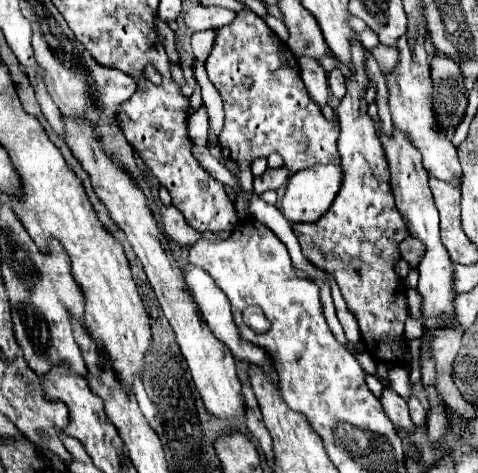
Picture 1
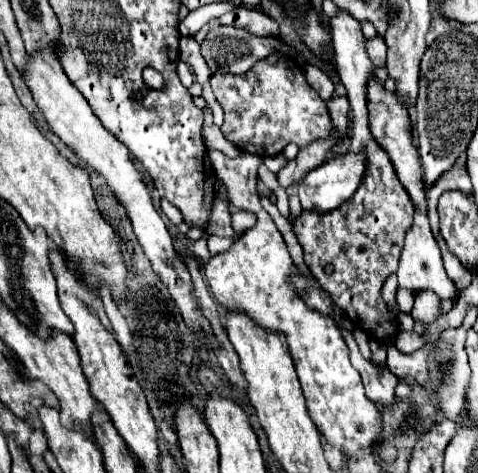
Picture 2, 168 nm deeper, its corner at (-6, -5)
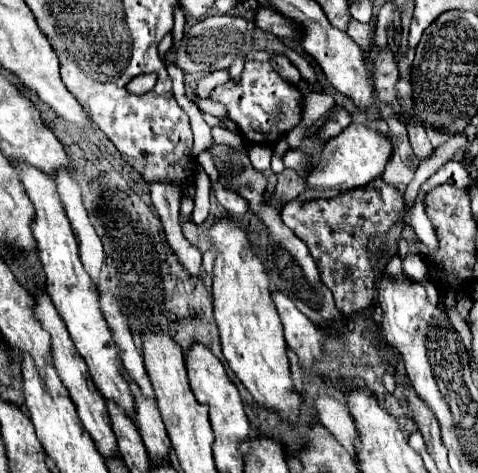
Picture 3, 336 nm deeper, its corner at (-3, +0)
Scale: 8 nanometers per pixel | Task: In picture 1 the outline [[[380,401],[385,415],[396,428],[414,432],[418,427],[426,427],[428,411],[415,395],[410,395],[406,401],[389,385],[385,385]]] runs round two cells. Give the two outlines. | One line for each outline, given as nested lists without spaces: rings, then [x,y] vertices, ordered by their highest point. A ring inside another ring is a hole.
[[[389,385],[383,387],[380,401],[385,415],[391,419],[396,428],[407,432],[417,430],[419,426],[411,418],[408,401],[397,394]]]
[[[410,395],[408,399],[408,408],[413,422],[419,427],[426,427],[428,419],[428,411],[420,403],[415,395]]]

